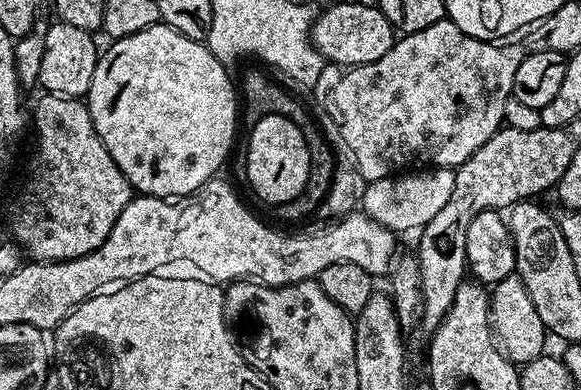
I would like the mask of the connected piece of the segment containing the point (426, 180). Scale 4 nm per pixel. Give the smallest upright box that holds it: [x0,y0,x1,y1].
[361,167,456,234]

